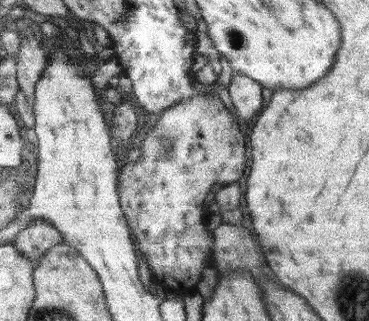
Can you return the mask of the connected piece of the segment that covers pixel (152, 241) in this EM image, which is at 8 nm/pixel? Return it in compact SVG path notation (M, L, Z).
M195 94L192 99L184 100L174 104L167 110L159 114L159 118L156 120L155 124L146 124L146 120L143 122L143 134L145 134L144 139L140 142L140 160L131 163L129 162L121 169L120 179L118 180L118 187L121 188L121 204L124 209L124 216L129 223L129 228L132 228L134 239L137 241L139 246L139 252L144 255L147 264L149 265L152 277L154 281L157 281L162 285L167 291L176 294L177 296L187 296L193 291L197 291L197 284L201 282L201 272L205 268L209 268L214 264L213 256L214 250L211 249L215 238L213 238L213 233L207 228L208 217L204 216L203 202L207 198L207 194L213 190L213 186L217 183L230 184L235 183L247 170L247 156L245 156L245 138L243 138L243 132L239 128L239 122L235 122L237 118L227 110L227 106L221 102L221 98L218 95L206 95Z

